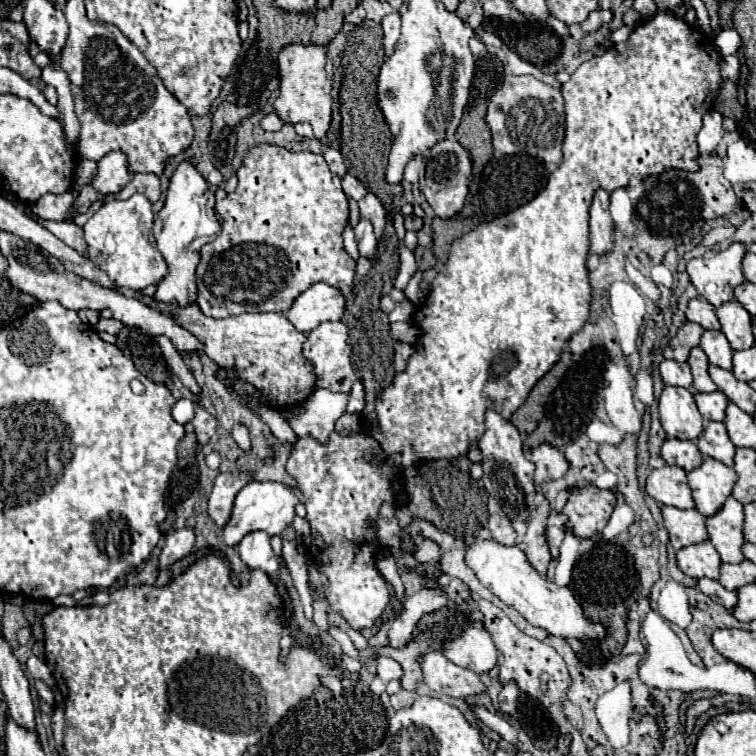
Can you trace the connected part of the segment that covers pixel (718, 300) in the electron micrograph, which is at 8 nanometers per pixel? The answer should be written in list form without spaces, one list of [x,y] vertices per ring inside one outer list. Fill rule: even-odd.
[[[733,242],[729,248],[693,258],[687,264],[693,286],[713,306],[721,306],[733,300],[733,290],[745,282],[741,260],[747,252],[747,244]]]

